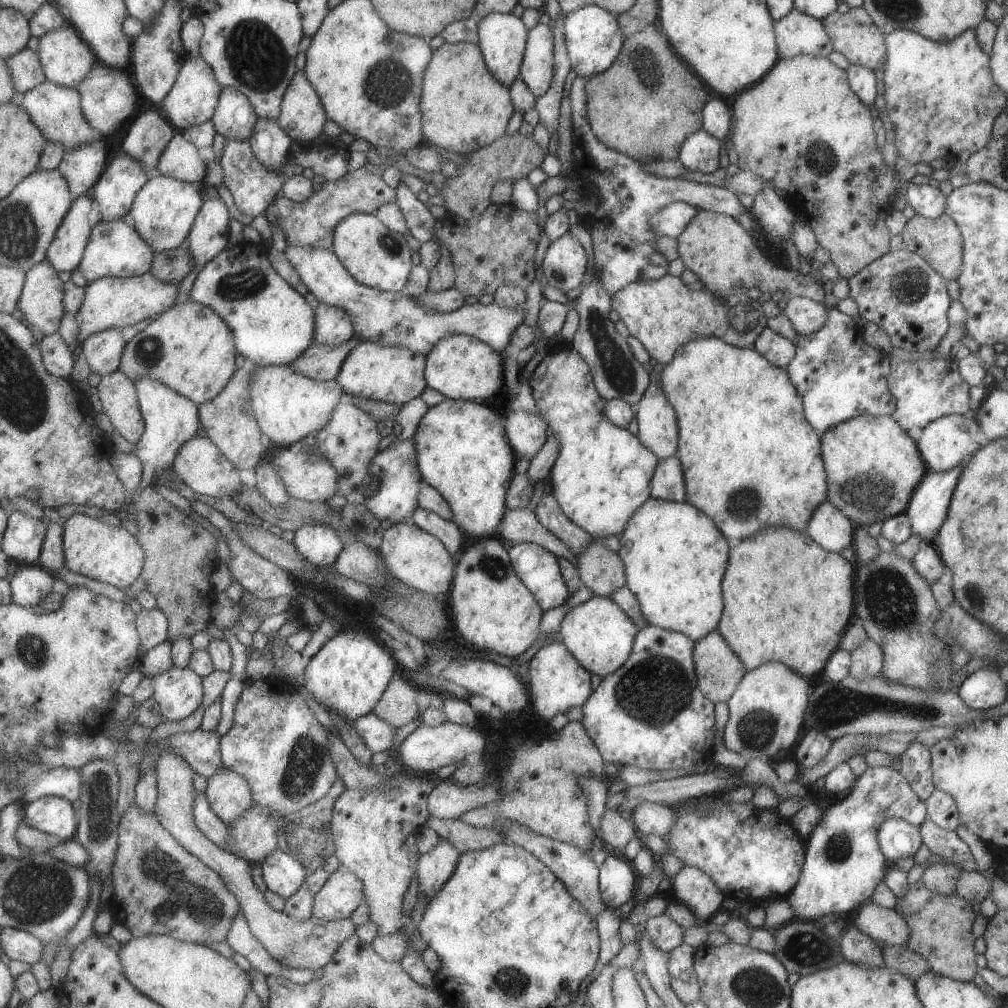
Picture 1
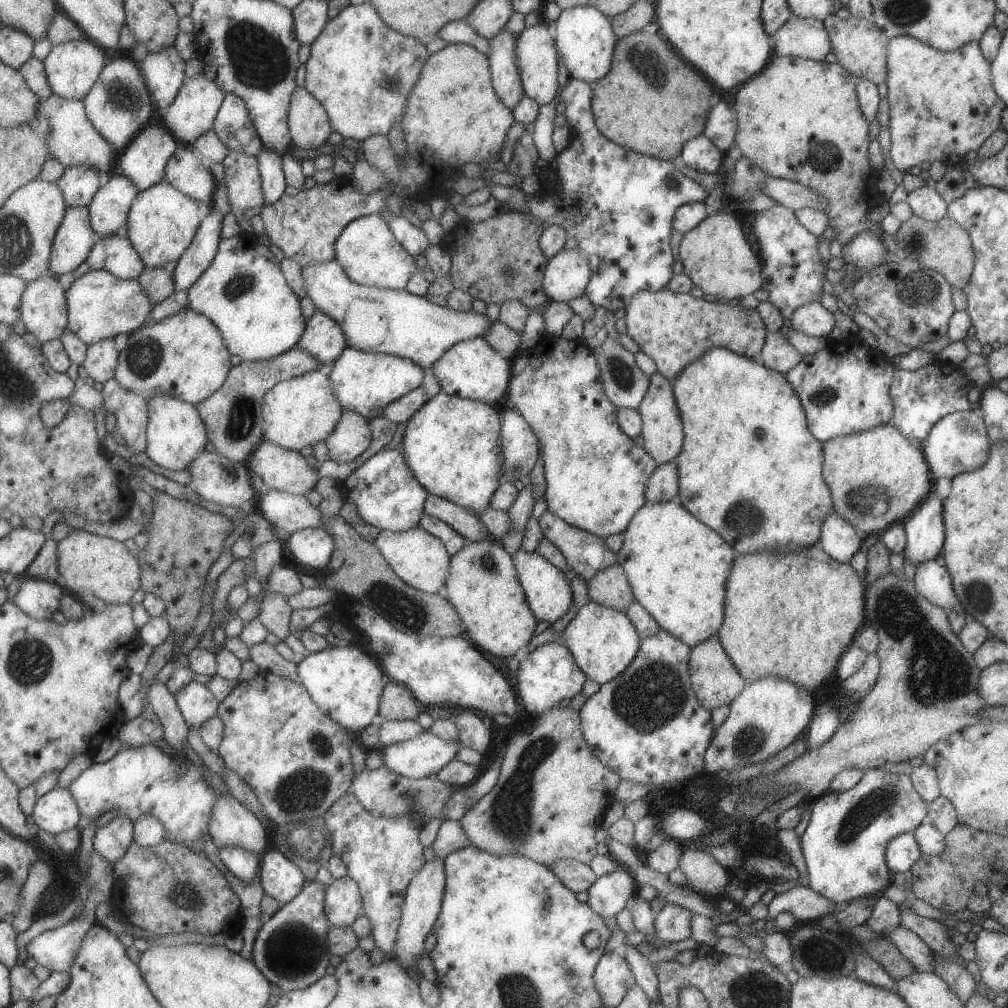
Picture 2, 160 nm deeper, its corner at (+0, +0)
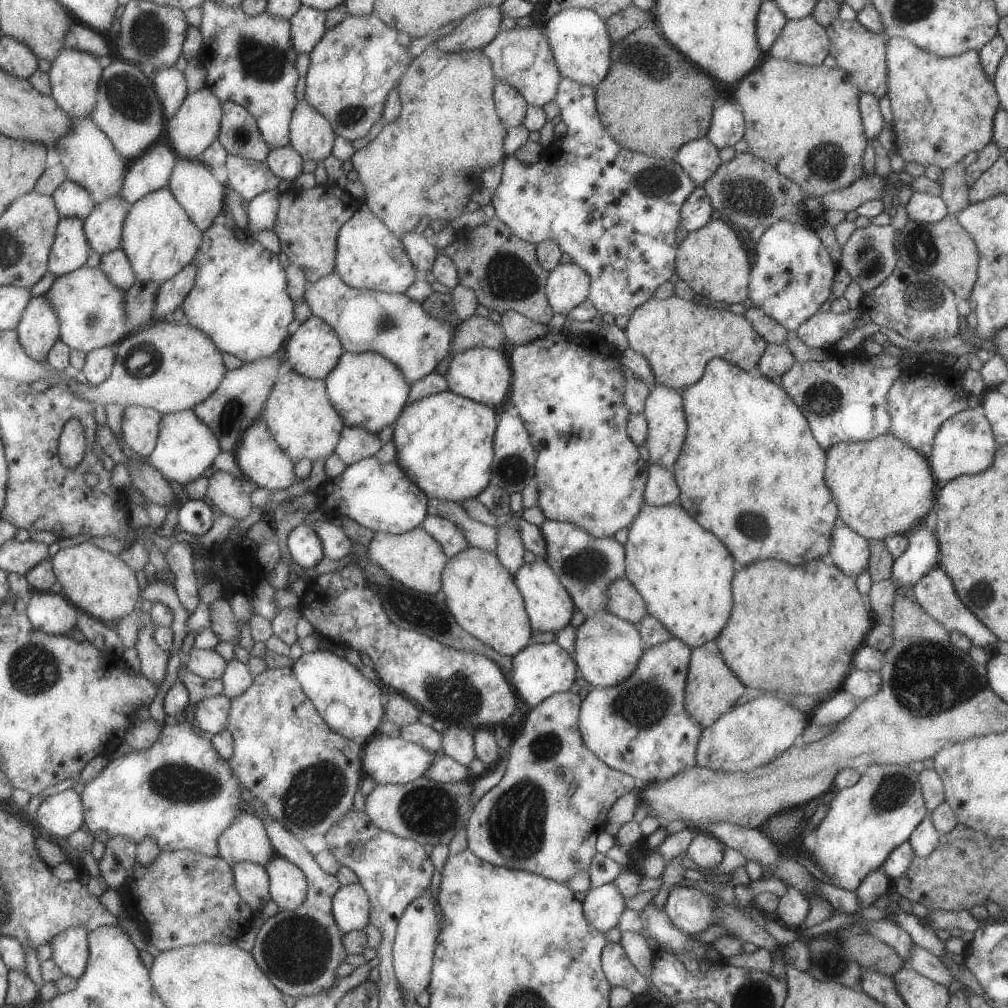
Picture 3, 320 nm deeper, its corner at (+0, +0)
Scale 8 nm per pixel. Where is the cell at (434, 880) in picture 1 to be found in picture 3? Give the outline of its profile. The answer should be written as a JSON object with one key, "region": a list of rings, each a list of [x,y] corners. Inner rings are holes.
{"region":[[[426,891],[405,907],[398,920],[392,944],[392,969],[398,990],[400,993],[410,993],[413,999],[417,999],[418,995],[428,988],[432,958],[440,927],[433,911],[434,900]]]}

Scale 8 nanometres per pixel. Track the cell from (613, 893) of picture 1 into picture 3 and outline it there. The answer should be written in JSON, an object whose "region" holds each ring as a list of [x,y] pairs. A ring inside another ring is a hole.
{"region":[[[612,882],[588,890],[582,901],[582,911],[587,924],[605,935],[619,922],[619,916],[625,909],[623,899]]]}

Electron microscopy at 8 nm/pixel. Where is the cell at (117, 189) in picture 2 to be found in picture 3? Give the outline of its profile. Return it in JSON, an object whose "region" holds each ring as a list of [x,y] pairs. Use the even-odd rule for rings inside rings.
{"region":[[[122,196],[108,199],[97,205],[84,222],[86,236],[93,250],[101,256],[123,246],[124,225],[128,216],[125,212],[126,202]]]}

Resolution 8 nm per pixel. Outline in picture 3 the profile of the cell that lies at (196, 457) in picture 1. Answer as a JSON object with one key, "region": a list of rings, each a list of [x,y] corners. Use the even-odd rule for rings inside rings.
{"region":[[[220,470],[208,478],[206,496],[220,513],[234,520],[243,520],[254,508],[249,496],[241,489],[241,481],[226,471]]]}

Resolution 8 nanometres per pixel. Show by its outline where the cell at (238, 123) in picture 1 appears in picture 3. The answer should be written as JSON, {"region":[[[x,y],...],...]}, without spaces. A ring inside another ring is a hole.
{"region":[[[233,102],[222,104],[218,142],[227,155],[264,162],[270,151],[263,141],[255,120]]]}

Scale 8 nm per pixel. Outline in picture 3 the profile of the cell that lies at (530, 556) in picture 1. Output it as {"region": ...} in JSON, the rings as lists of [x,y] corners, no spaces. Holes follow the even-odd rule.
{"region":[[[541,559],[532,563],[523,562],[514,578],[517,589],[522,594],[525,613],[536,639],[545,639],[549,633],[557,632],[570,624],[574,611],[573,602],[547,562]]]}

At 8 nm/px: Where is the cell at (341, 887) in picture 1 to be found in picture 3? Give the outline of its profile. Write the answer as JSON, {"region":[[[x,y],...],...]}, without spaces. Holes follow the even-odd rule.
{"region":[[[359,882],[340,886],[333,895],[332,915],[343,934],[362,930],[369,923],[368,910],[368,894]]]}

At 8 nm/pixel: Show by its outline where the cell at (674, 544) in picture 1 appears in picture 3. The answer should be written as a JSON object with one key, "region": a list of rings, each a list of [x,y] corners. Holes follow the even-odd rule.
{"region":[[[677,503],[666,506],[643,504],[628,529],[624,544],[625,577],[641,596],[646,612],[653,616],[675,639],[695,648],[710,642],[727,624],[731,614],[733,558],[727,548],[685,513]]]}

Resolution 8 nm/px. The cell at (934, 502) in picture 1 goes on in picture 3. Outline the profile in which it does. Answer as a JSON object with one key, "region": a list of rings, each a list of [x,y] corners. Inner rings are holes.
{"region":[[[923,522],[916,525],[908,534],[907,549],[902,556],[895,558],[891,566],[890,580],[897,586],[897,591],[903,593],[904,587],[913,586],[925,572],[929,572],[932,566],[938,565],[936,558],[940,554],[935,536]]]}

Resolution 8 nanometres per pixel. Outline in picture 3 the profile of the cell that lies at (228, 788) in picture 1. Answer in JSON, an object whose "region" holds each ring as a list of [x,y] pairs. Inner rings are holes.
{"region":[[[243,810],[235,817],[233,824],[220,834],[218,848],[218,856],[231,867],[238,862],[248,862],[264,868],[273,856],[273,847],[267,838],[262,820],[255,813],[249,814]]]}

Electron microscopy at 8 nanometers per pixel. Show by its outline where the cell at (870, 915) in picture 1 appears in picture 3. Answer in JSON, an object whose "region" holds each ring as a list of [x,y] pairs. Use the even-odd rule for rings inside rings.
{"region":[[[912,945],[909,953],[909,966],[915,972],[922,974],[925,978],[951,988],[955,983],[950,970],[931,952],[923,950],[920,946]]]}

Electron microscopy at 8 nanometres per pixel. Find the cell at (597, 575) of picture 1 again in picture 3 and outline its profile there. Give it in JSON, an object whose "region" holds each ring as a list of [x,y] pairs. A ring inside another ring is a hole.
{"region":[[[625,576],[613,580],[605,588],[605,594],[607,594],[606,610],[620,620],[636,626],[643,620],[643,616],[648,614],[641,596],[637,594]]]}

